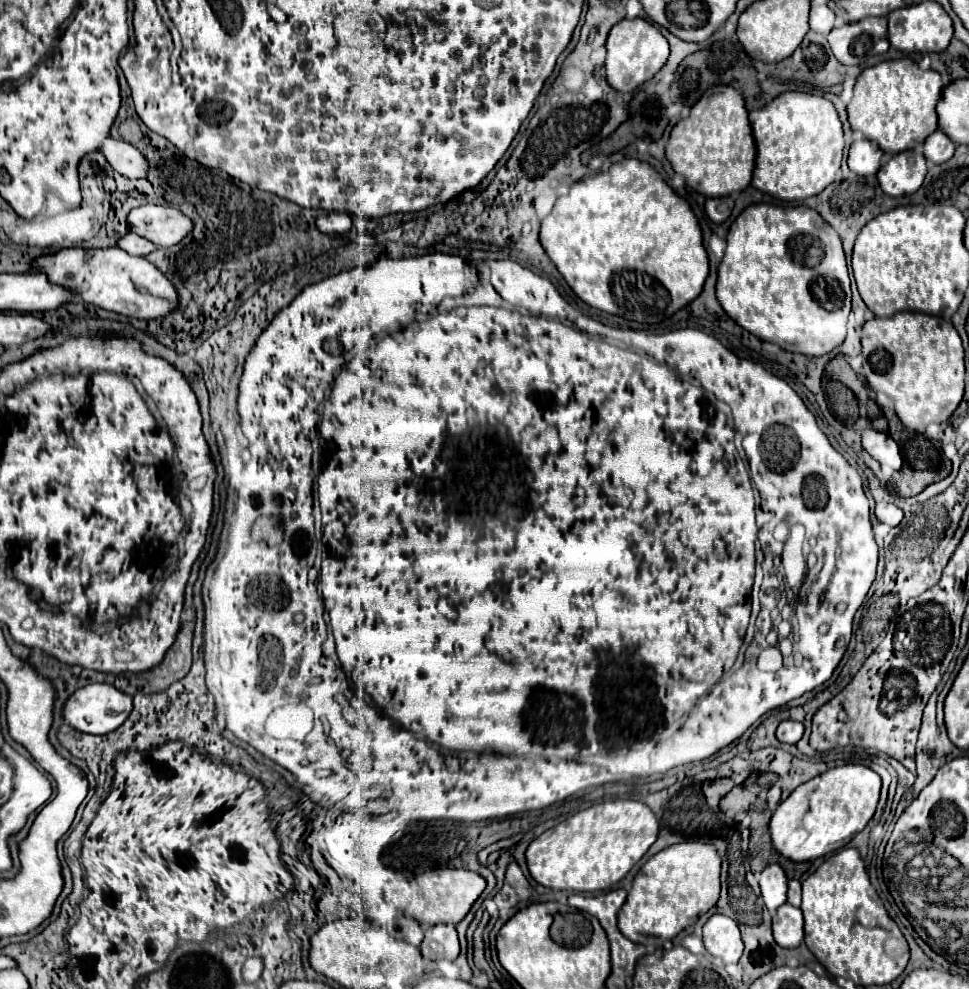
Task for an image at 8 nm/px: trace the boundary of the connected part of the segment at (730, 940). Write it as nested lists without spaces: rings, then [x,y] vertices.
[[[712,915],[704,925],[704,945],[712,957],[724,963],[738,963],[744,951],[738,923],[726,915]]]

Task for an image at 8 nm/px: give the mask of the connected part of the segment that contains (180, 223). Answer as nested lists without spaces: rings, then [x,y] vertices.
[[[144,205],[128,215],[130,231],[150,239],[158,247],[172,247],[194,231],[194,221],[180,209]]]

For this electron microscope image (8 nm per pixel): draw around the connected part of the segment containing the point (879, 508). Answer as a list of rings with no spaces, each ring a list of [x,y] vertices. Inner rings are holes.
[[[888,503],[888,505],[876,505],[876,517],[878,517],[878,521],[896,527],[898,523],[902,523],[904,513],[902,513],[902,509],[898,509],[896,505]]]

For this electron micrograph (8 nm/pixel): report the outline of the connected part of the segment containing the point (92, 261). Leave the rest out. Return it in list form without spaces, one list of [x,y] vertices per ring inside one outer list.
[[[64,249],[56,255],[36,259],[32,271],[44,271],[50,281],[78,291],[78,295],[96,307],[114,311],[134,319],[156,319],[166,317],[180,307],[176,287],[166,275],[146,261],[144,257],[132,257],[126,251],[114,249]]]

